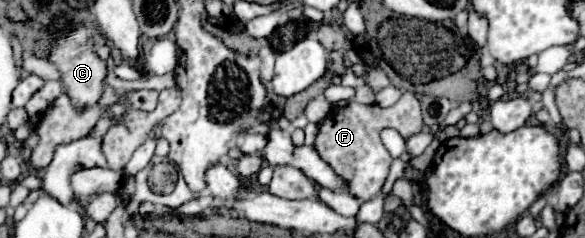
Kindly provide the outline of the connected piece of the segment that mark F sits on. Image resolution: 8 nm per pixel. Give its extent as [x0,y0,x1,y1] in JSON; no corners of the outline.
[314,93,424,201]

